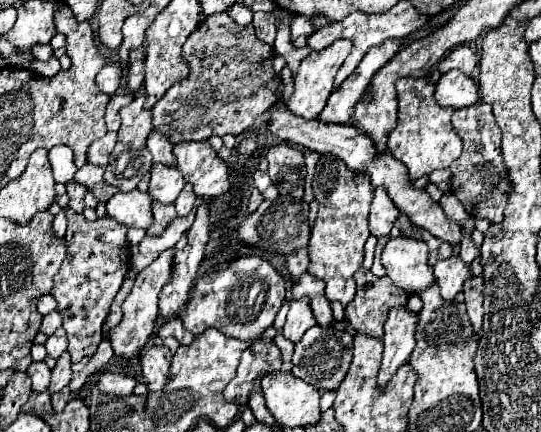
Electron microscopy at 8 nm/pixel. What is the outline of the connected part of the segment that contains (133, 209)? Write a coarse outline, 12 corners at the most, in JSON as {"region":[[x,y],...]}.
{"region":[[141,191],[117,193],[107,215],[117,223],[147,229],[151,197]]}

